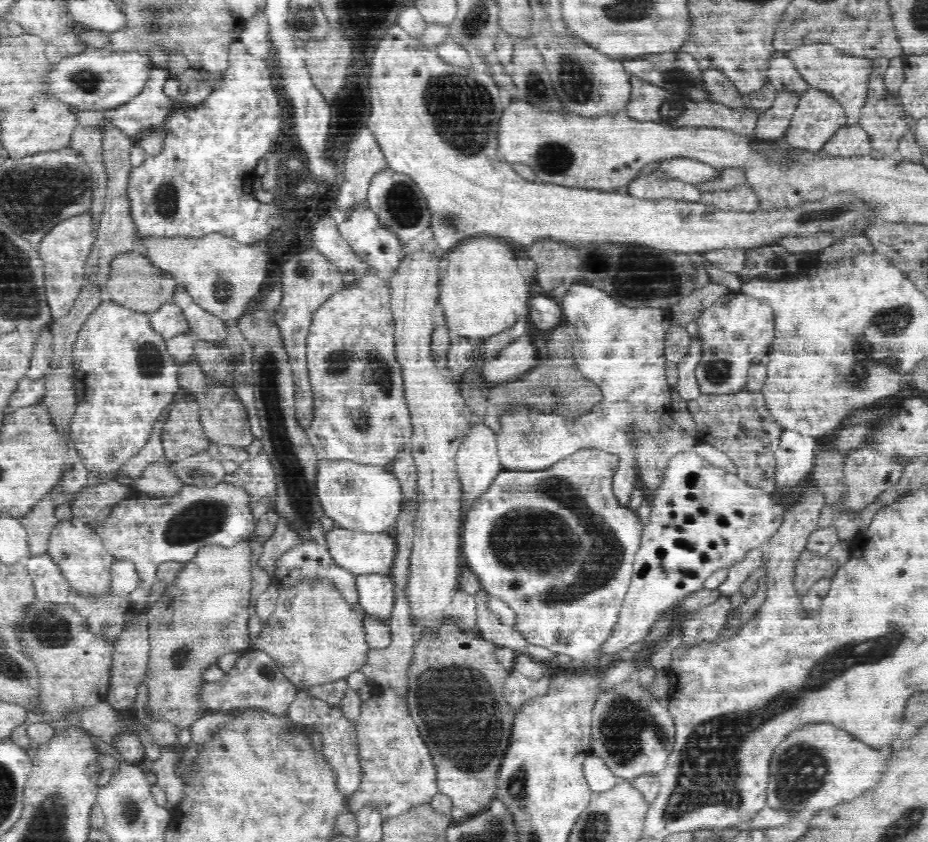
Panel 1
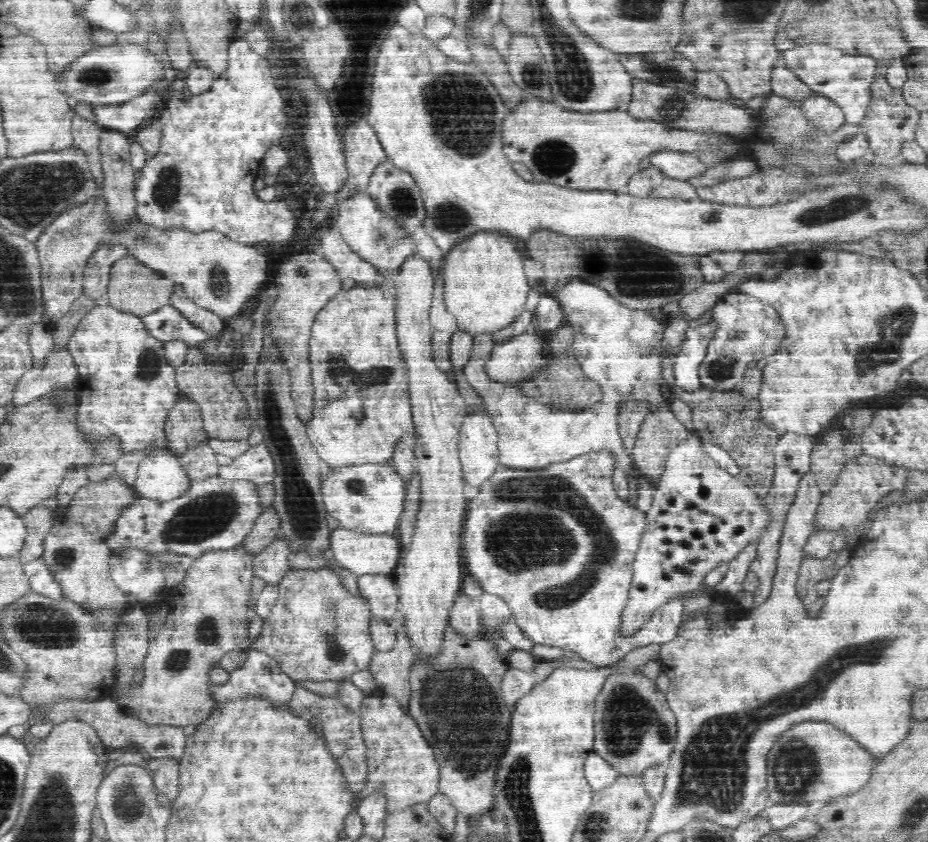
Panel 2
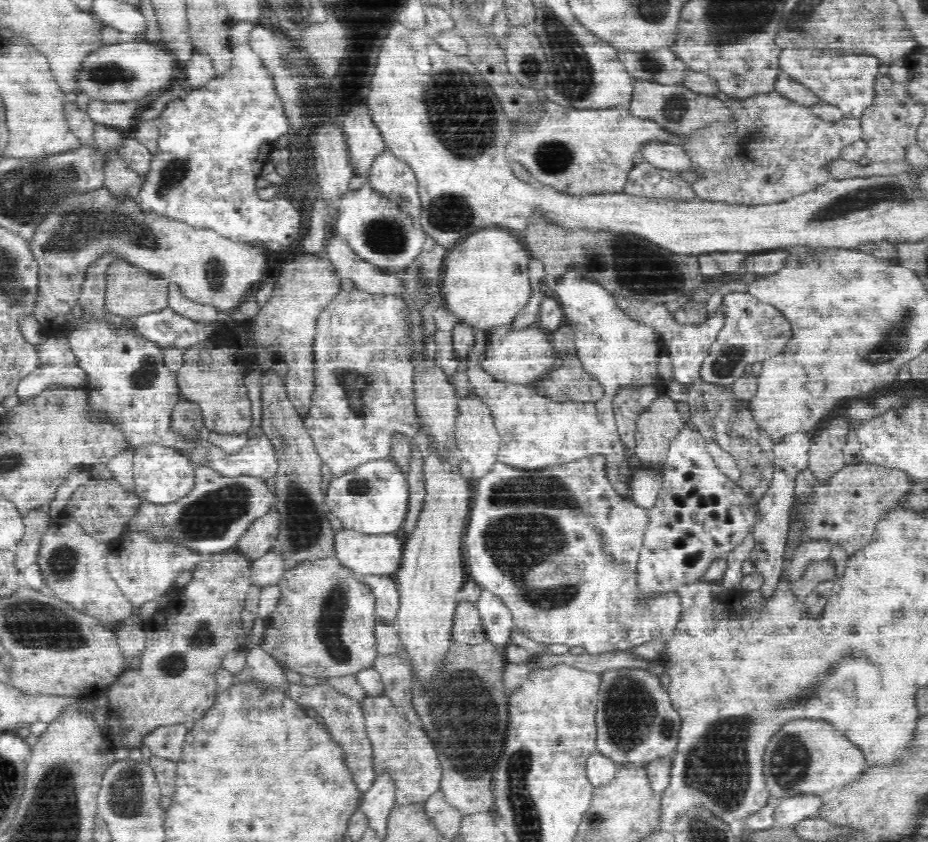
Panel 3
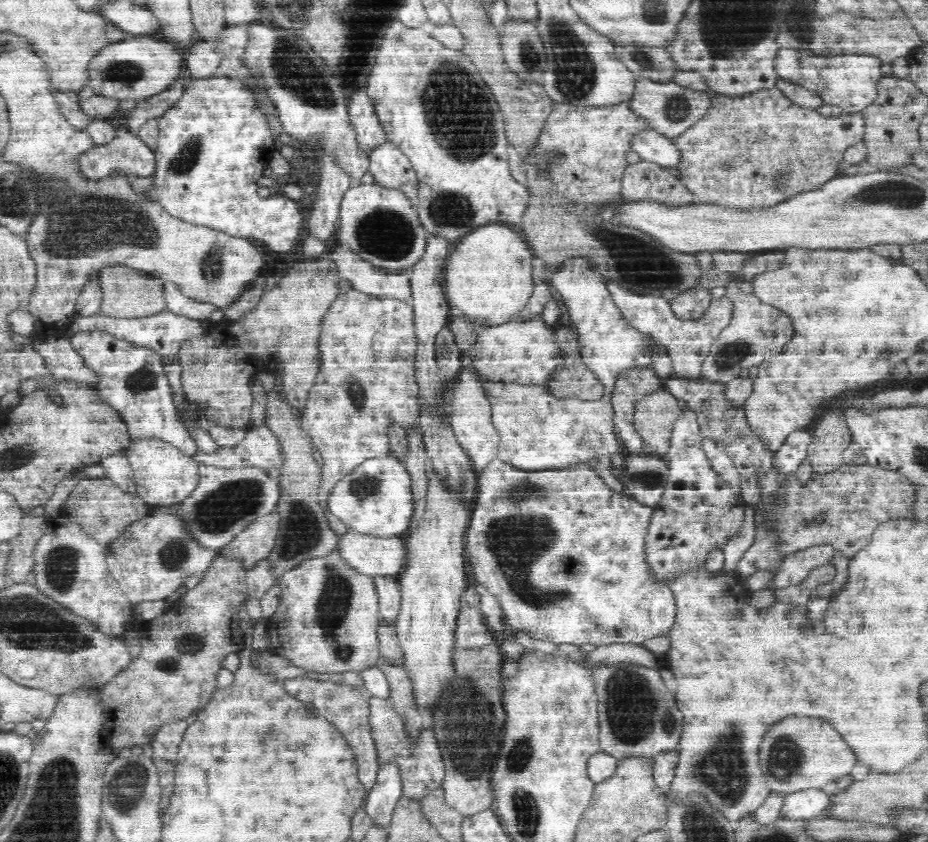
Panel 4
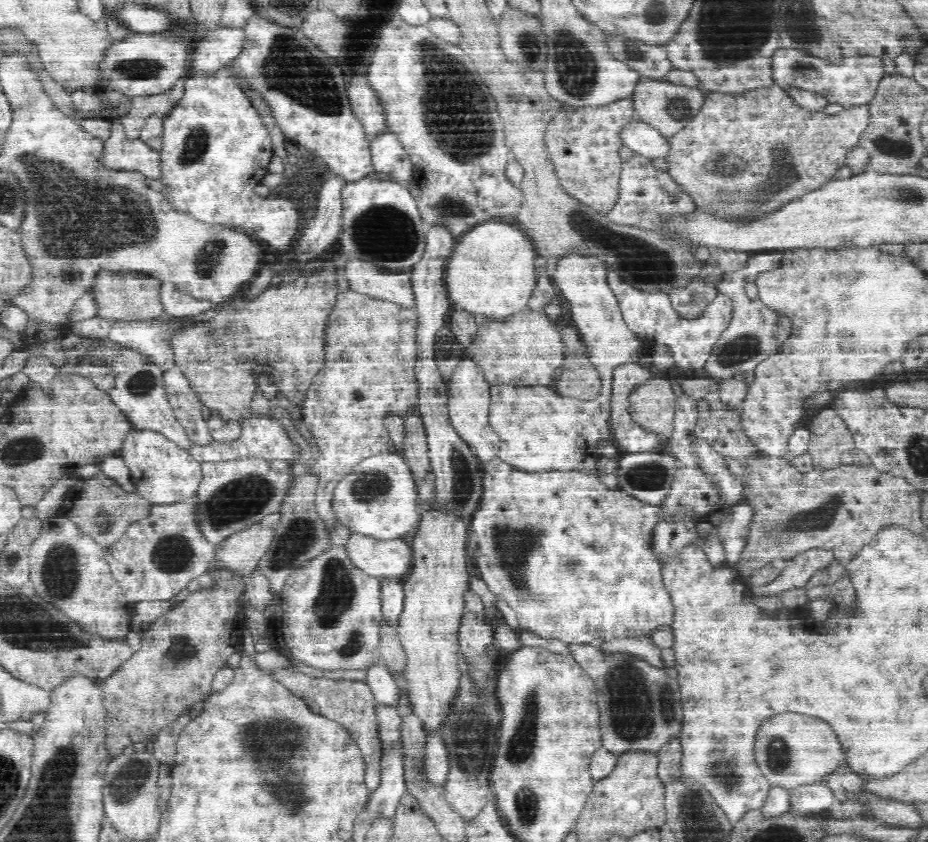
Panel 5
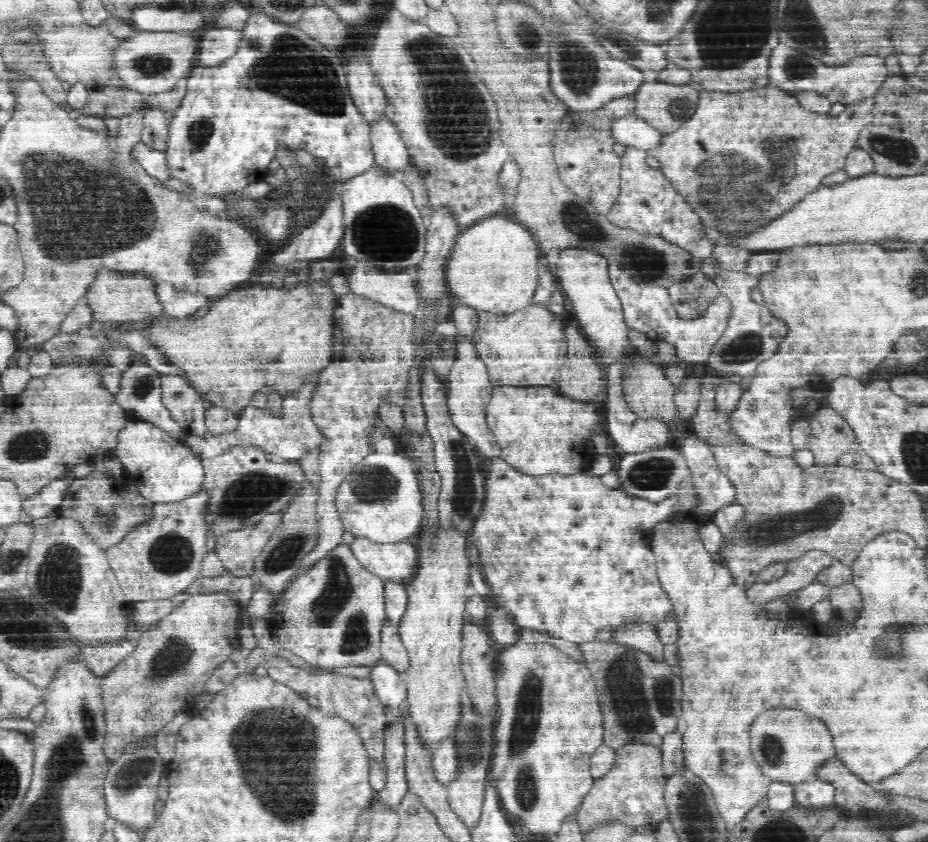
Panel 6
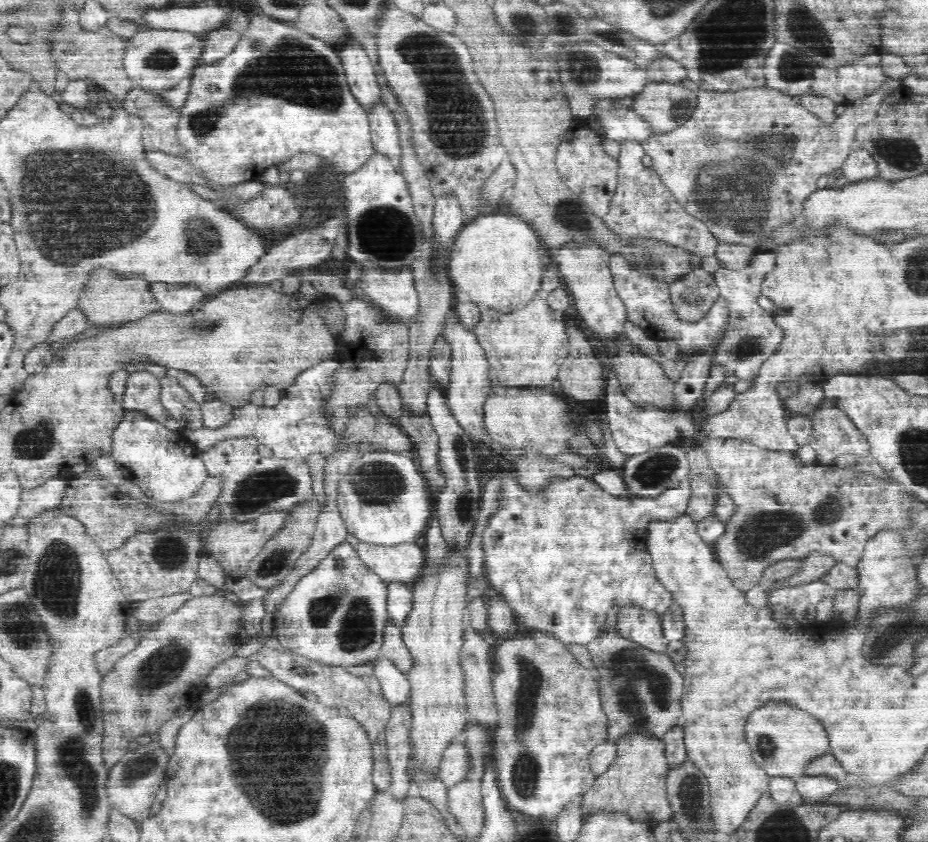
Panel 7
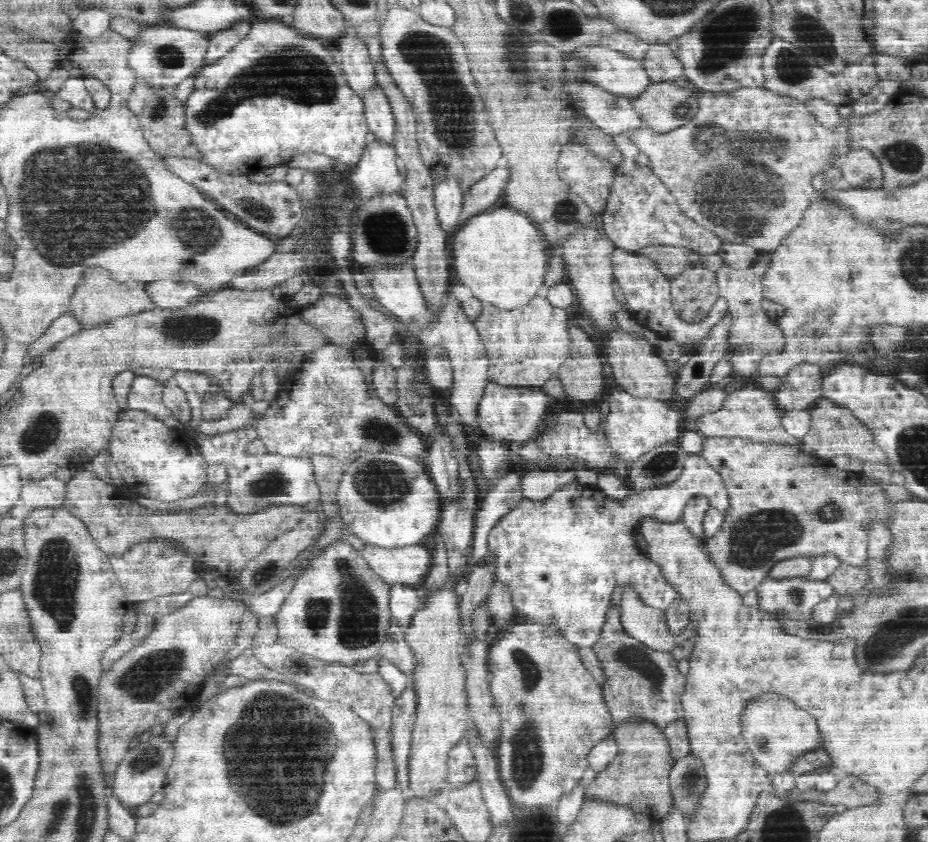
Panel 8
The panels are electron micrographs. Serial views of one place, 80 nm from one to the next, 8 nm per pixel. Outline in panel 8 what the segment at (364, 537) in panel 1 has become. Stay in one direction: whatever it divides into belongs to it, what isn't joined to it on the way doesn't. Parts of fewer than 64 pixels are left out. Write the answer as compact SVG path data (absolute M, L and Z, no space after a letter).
M423 544L395 549L365 545L361 553L374 572L392 585L421 587L433 564L433 552Z

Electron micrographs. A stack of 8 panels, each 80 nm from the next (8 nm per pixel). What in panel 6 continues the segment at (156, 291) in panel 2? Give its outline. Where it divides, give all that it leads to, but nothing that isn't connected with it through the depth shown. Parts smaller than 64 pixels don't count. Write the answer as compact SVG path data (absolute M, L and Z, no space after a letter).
M100 269L96 272L88 292L83 295L84 304L92 313L92 324L111 324L113 322L145 321L152 316L162 314L155 291L156 282L146 276L121 274L110 269Z

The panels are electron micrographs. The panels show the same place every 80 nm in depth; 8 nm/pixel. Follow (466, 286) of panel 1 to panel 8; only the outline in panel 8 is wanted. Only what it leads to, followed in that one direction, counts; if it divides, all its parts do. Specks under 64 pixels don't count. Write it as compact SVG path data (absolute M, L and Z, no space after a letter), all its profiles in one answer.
M492 208L486 212L479 212L472 218L461 224L460 230L456 233L452 248L454 251L453 274L459 282L471 288L473 296L480 298L483 302L492 302L504 310L512 310L519 306L528 304L544 284L546 268L548 268L551 254L548 248L551 246L542 236L535 222L524 212L518 212L514 208Z

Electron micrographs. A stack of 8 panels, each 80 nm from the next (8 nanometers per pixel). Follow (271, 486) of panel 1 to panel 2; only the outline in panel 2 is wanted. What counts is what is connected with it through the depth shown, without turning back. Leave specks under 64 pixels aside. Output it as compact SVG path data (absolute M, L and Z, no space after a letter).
M265 441L249 445L240 456L220 462L218 474L229 480L250 480L258 486L273 483L276 463Z

